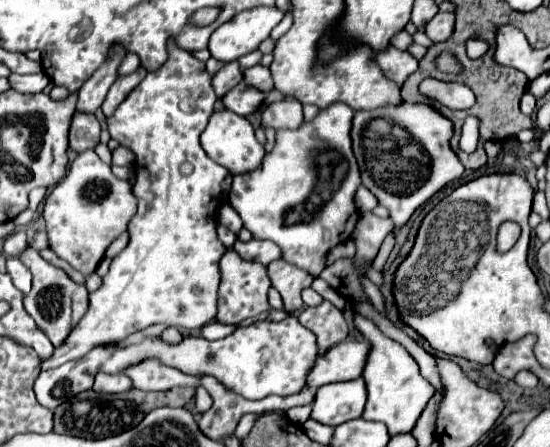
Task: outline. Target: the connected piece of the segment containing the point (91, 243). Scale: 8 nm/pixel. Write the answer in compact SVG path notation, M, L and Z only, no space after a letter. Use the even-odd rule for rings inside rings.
M83 151L71 163L69 173L45 199L43 219L47 223L49 249L83 275L91 275L113 239L127 229L135 211L137 199L131 185L115 177L111 173L111 165L105 165L95 151Z

